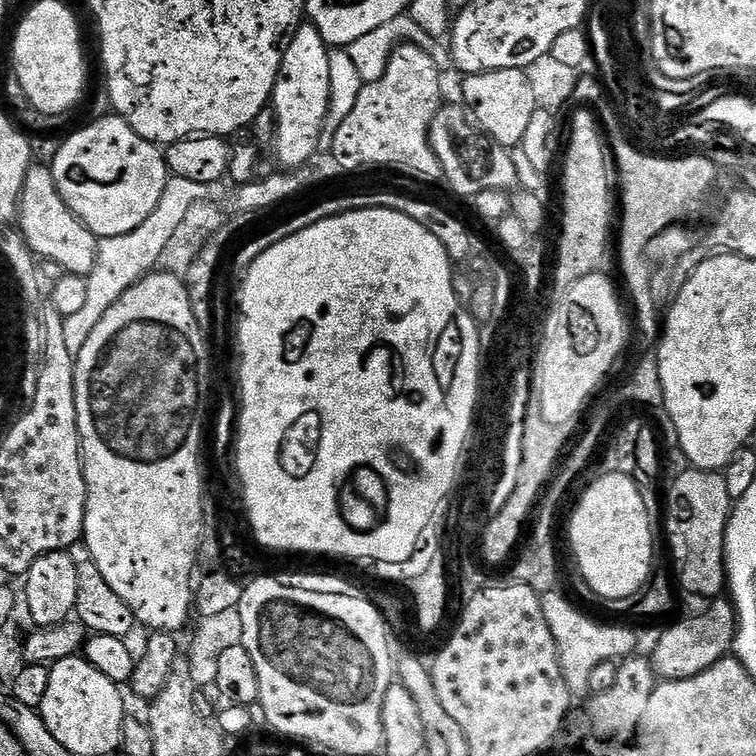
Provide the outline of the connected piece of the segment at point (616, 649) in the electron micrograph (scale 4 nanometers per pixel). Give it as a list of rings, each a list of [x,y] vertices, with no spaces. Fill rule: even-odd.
[[[560,590],[543,593],[542,614],[546,614],[546,622],[550,622],[550,634],[554,634],[554,642],[558,646],[562,674],[566,678],[566,686],[574,698],[589,695],[590,673],[593,672],[594,666],[607,660],[623,661],[637,651],[631,627],[600,624],[581,609],[580,612],[560,593]]]

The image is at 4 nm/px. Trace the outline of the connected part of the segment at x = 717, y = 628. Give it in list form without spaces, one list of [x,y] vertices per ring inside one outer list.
[[[724,598],[713,599],[711,604],[712,609],[709,612],[704,612],[701,616],[692,616],[661,634],[656,649],[650,652],[657,677],[665,681],[685,680],[710,670],[719,660],[729,655],[736,639],[736,609]]]

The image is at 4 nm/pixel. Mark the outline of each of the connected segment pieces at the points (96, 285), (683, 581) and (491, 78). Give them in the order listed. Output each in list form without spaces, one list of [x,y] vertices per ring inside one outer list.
[[[169,175],[166,182],[166,190],[162,190],[162,198],[158,198],[158,206],[154,206],[154,214],[142,222],[142,226],[134,226],[130,234],[118,234],[117,236],[103,237],[96,245],[96,264],[86,277],[86,303],[79,309],[78,314],[65,316],[62,330],[66,341],[66,347],[74,357],[80,353],[82,346],[86,346],[86,338],[94,331],[94,326],[102,322],[106,310],[126,294],[138,281],[144,279],[159,265],[164,251],[170,246],[170,240],[178,232],[178,226],[186,218],[190,206],[203,200],[215,201],[217,199],[215,184],[203,184],[202,182],[190,182],[190,178],[178,178]]]
[[[694,467],[687,471],[669,486],[668,509],[664,512],[664,528],[668,531],[672,564],[676,567],[674,576],[679,587],[681,584],[690,595],[716,598],[726,588],[724,543],[734,501],[720,472],[703,472],[701,468]]]
[[[523,68],[494,70],[468,74],[463,79],[462,104],[470,113],[475,127],[481,133],[497,140],[506,149],[515,149],[515,144],[516,147],[523,145],[526,129],[530,127],[530,118],[534,118],[537,109],[527,71]]]

